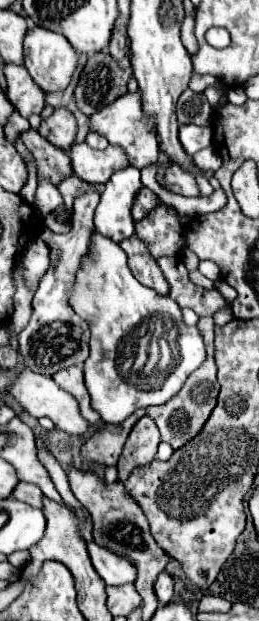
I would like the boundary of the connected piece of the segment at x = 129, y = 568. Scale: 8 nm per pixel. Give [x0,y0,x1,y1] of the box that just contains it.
[88,542,136,586]

